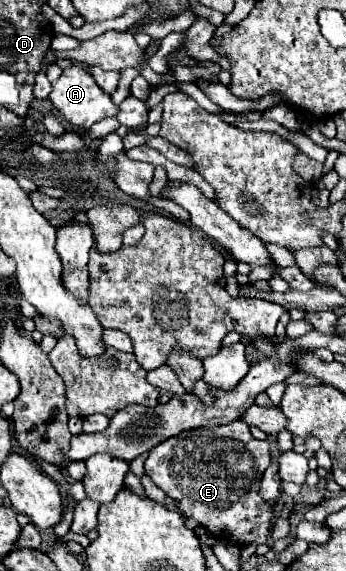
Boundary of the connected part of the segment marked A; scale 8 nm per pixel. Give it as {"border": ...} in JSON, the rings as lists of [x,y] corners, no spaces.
{"border":[[[73,63],[71,67],[63,69],[63,75],[53,83],[53,91],[49,93],[49,99],[53,103],[53,109],[57,109],[65,121],[69,121],[73,127],[87,131],[93,123],[105,119],[105,117],[115,117],[117,115],[117,105],[113,103],[111,95],[107,95],[99,85],[93,81],[93,75],[87,71],[87,67]]]}

